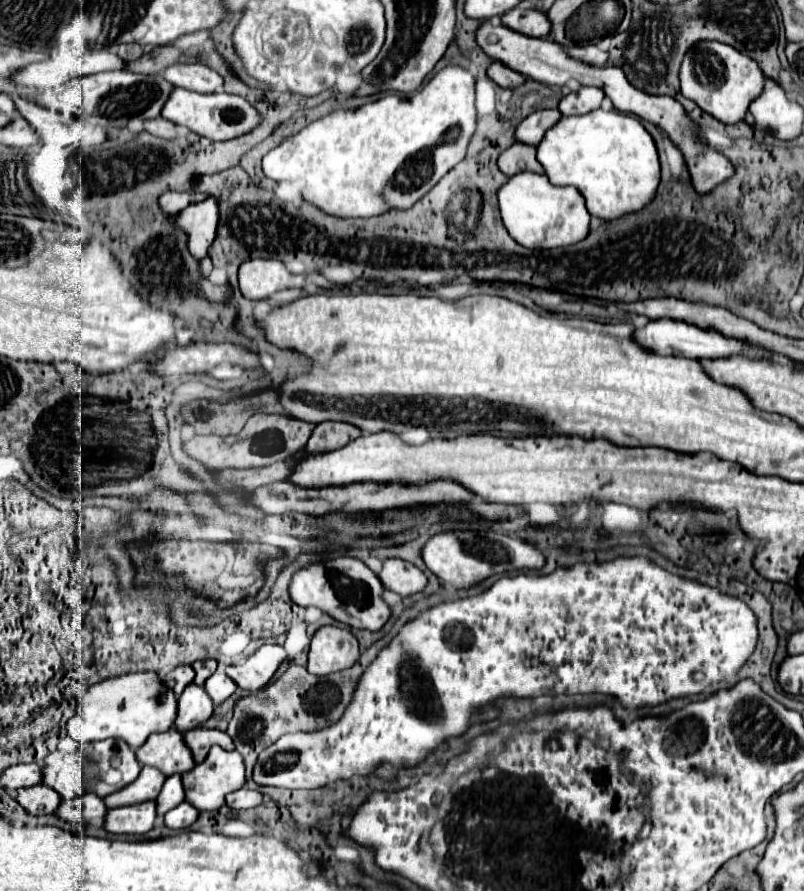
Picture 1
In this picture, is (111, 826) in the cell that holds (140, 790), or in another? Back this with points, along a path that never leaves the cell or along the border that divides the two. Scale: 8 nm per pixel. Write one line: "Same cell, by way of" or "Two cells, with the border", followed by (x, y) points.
Two cells, with the border (109, 809), (121, 808), (122, 806), (129, 806), (132, 804), (139, 804), (140, 802), (147, 802), (148, 800), (156, 801)

